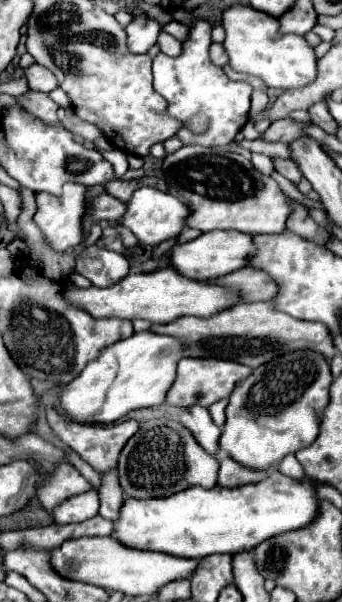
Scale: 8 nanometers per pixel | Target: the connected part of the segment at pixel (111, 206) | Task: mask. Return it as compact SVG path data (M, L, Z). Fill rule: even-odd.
M100 194L92 200L92 218L98 222L110 220L114 224L120 224L124 212L126 212L126 204L112 198L110 194Z

